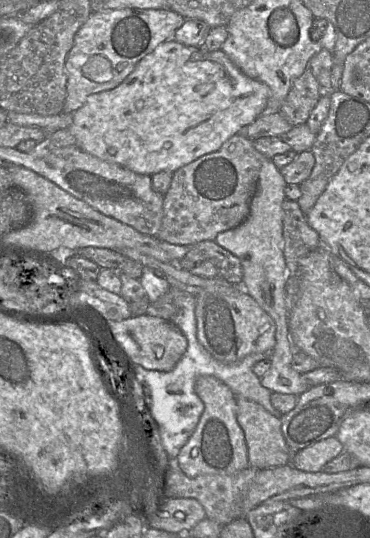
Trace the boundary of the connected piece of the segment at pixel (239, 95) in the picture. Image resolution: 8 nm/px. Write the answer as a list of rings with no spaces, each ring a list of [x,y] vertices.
[[[169,39],[159,44],[153,52],[141,59],[137,63],[135,69],[120,85],[114,89],[88,96],[82,107],[72,113],[73,122],[67,129],[74,136],[77,145],[83,151],[101,160],[118,164],[128,170],[143,175],[152,176],[161,171],[174,173],[179,168],[193,162],[194,160],[219,150],[227,139],[238,134],[244,126],[247,126],[256,120],[265,109],[269,97],[269,87],[265,83],[243,74],[221,49],[212,52],[205,52],[200,47],[186,46],[174,39]]]

